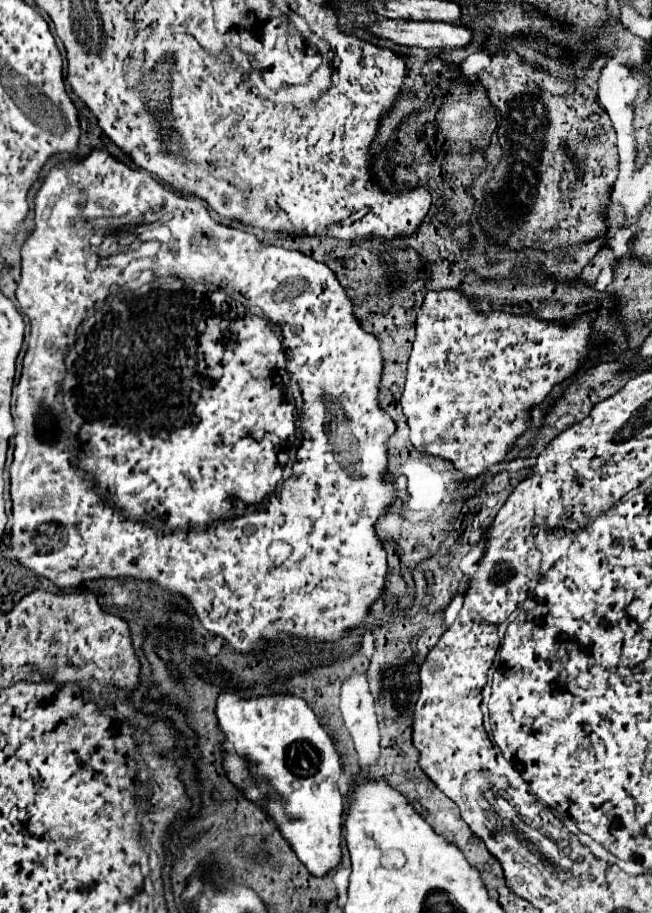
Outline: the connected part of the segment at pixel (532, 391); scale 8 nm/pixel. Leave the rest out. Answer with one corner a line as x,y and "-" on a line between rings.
431,291
427,293
417,315
417,337
407,369
407,383
401,397
401,407
411,425
411,441
417,451
449,459
461,473
477,475
483,467
489,469
505,459
515,439
529,425
529,409
541,403
549,391
571,377
581,359
591,349
589,337
593,333
591,323
597,313
589,313
573,319
569,325
547,323
527,315
505,315
503,311
491,311
483,315
473,309
461,293
455,291

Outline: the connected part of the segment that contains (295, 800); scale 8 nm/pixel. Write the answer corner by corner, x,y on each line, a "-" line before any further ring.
225,691
217,697
215,715
227,743
237,753
245,753
253,763
251,771
255,777
267,777
281,795
281,801
271,801
271,813
275,813
281,835
313,877
325,877
343,857
343,797
337,785
343,765
317,715
295,695
267,693
243,697

